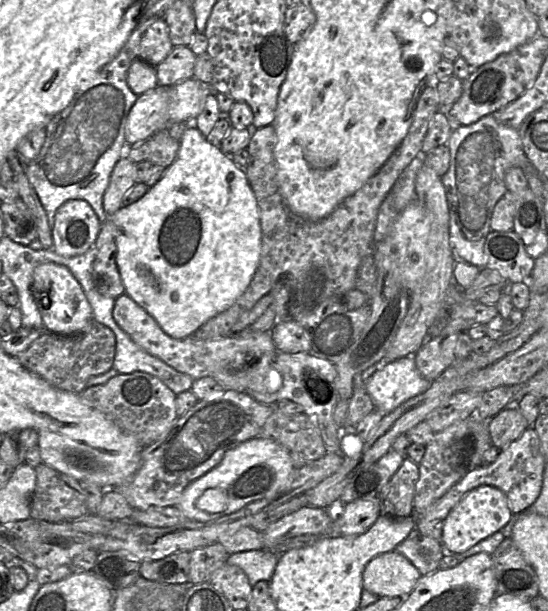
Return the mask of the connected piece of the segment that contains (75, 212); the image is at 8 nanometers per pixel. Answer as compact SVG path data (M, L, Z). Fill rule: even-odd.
M71 199L58 208L51 228L52 250L62 257L86 253L98 237L102 223L91 205Z

